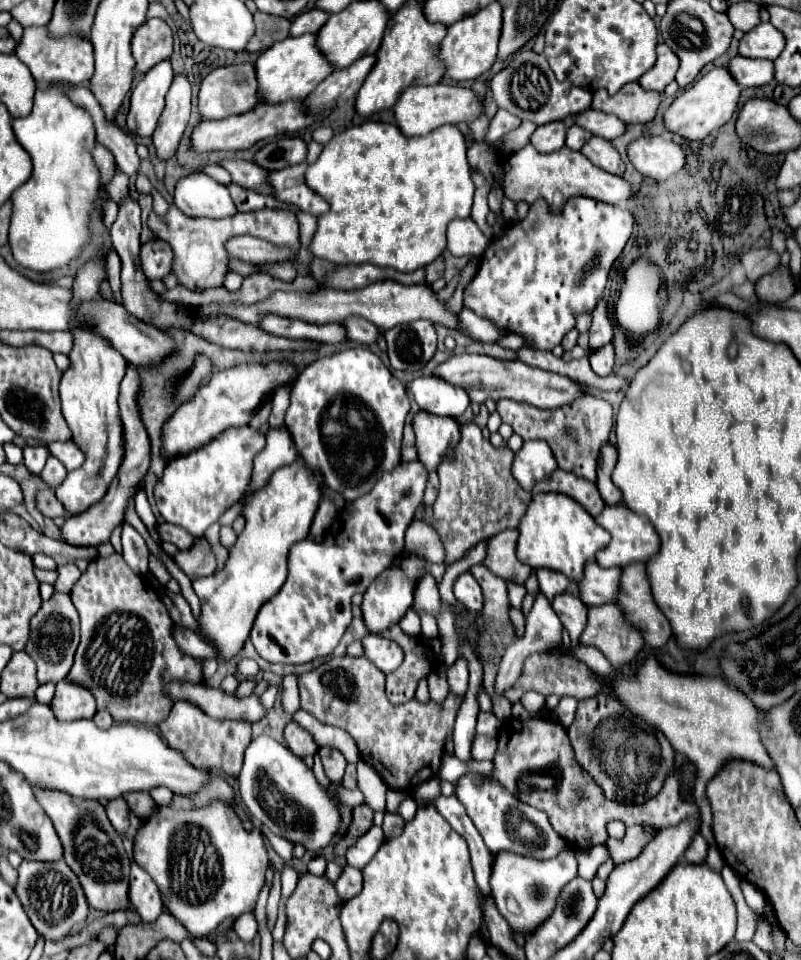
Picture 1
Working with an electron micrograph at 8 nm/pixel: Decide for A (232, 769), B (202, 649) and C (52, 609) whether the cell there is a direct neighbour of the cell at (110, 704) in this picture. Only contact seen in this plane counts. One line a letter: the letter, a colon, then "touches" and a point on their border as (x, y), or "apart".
A: touches (167, 716)
B: touches (179, 648)
C: touches (80, 632)

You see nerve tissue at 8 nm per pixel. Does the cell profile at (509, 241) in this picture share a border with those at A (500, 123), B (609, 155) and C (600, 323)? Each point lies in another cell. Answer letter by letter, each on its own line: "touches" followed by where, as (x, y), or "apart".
A: apart
B: apart
C: touches (596, 303)

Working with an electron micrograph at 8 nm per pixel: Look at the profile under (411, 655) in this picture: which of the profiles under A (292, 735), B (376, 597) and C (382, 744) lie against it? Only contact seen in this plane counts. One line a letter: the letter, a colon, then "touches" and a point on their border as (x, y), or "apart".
A: apart
B: touches (388, 627)
C: touches (387, 696)

